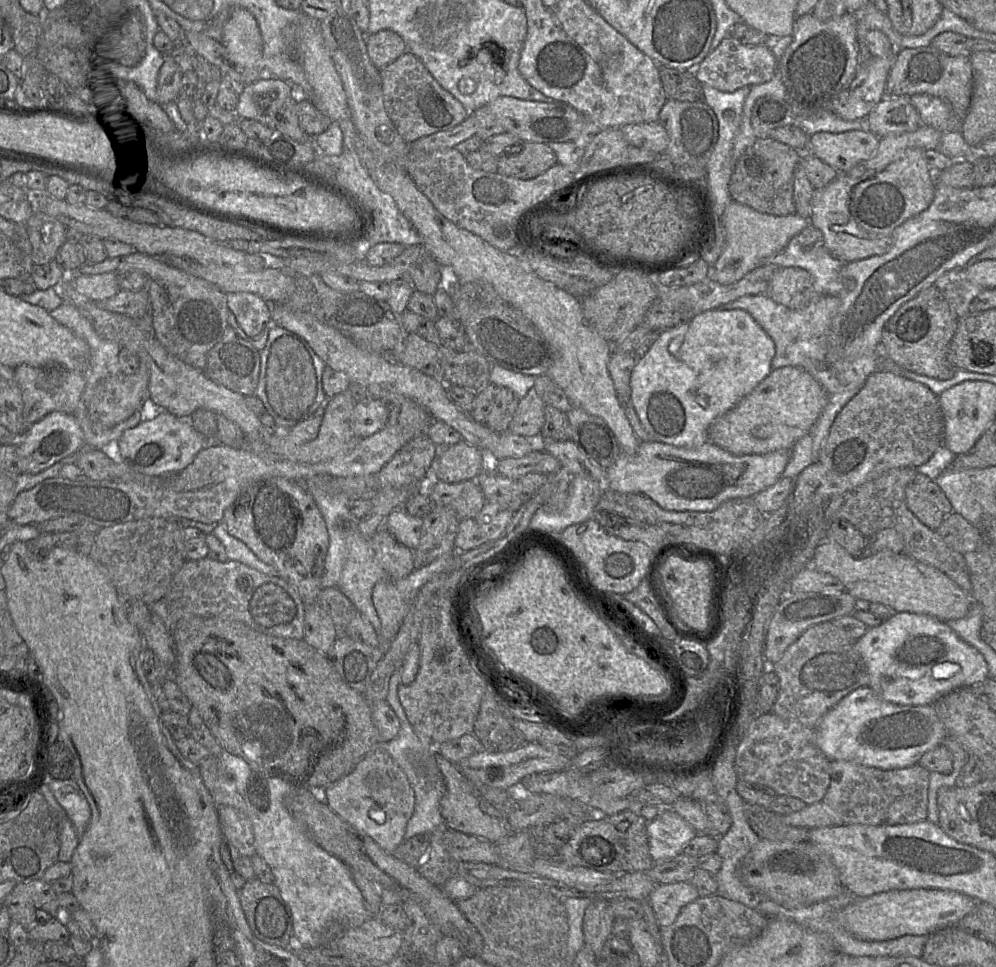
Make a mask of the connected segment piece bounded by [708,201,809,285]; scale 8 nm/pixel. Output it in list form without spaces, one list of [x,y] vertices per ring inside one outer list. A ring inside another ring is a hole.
[[[736,201],[727,206],[720,220],[725,231],[725,248],[713,267],[709,266],[708,279],[722,285],[737,283],[768,258],[784,249],[809,223],[796,213],[787,216],[764,214]]]

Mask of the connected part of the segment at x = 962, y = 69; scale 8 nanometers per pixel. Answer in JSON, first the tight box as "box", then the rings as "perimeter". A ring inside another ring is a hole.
{"box":[885,46,973,118],"perimeter":[[[932,46],[908,48],[897,51],[889,72],[885,97],[927,94],[947,101],[953,114],[965,118],[973,94],[973,70],[967,56],[949,56]]]}

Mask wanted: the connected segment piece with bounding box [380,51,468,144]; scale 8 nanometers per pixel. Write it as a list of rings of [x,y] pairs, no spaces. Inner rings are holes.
[[[409,52],[380,71],[385,109],[405,142],[449,130],[468,116],[463,105],[433,78],[423,63]]]

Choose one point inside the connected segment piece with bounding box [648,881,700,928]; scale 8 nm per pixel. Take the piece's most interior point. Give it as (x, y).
(667, 900)

